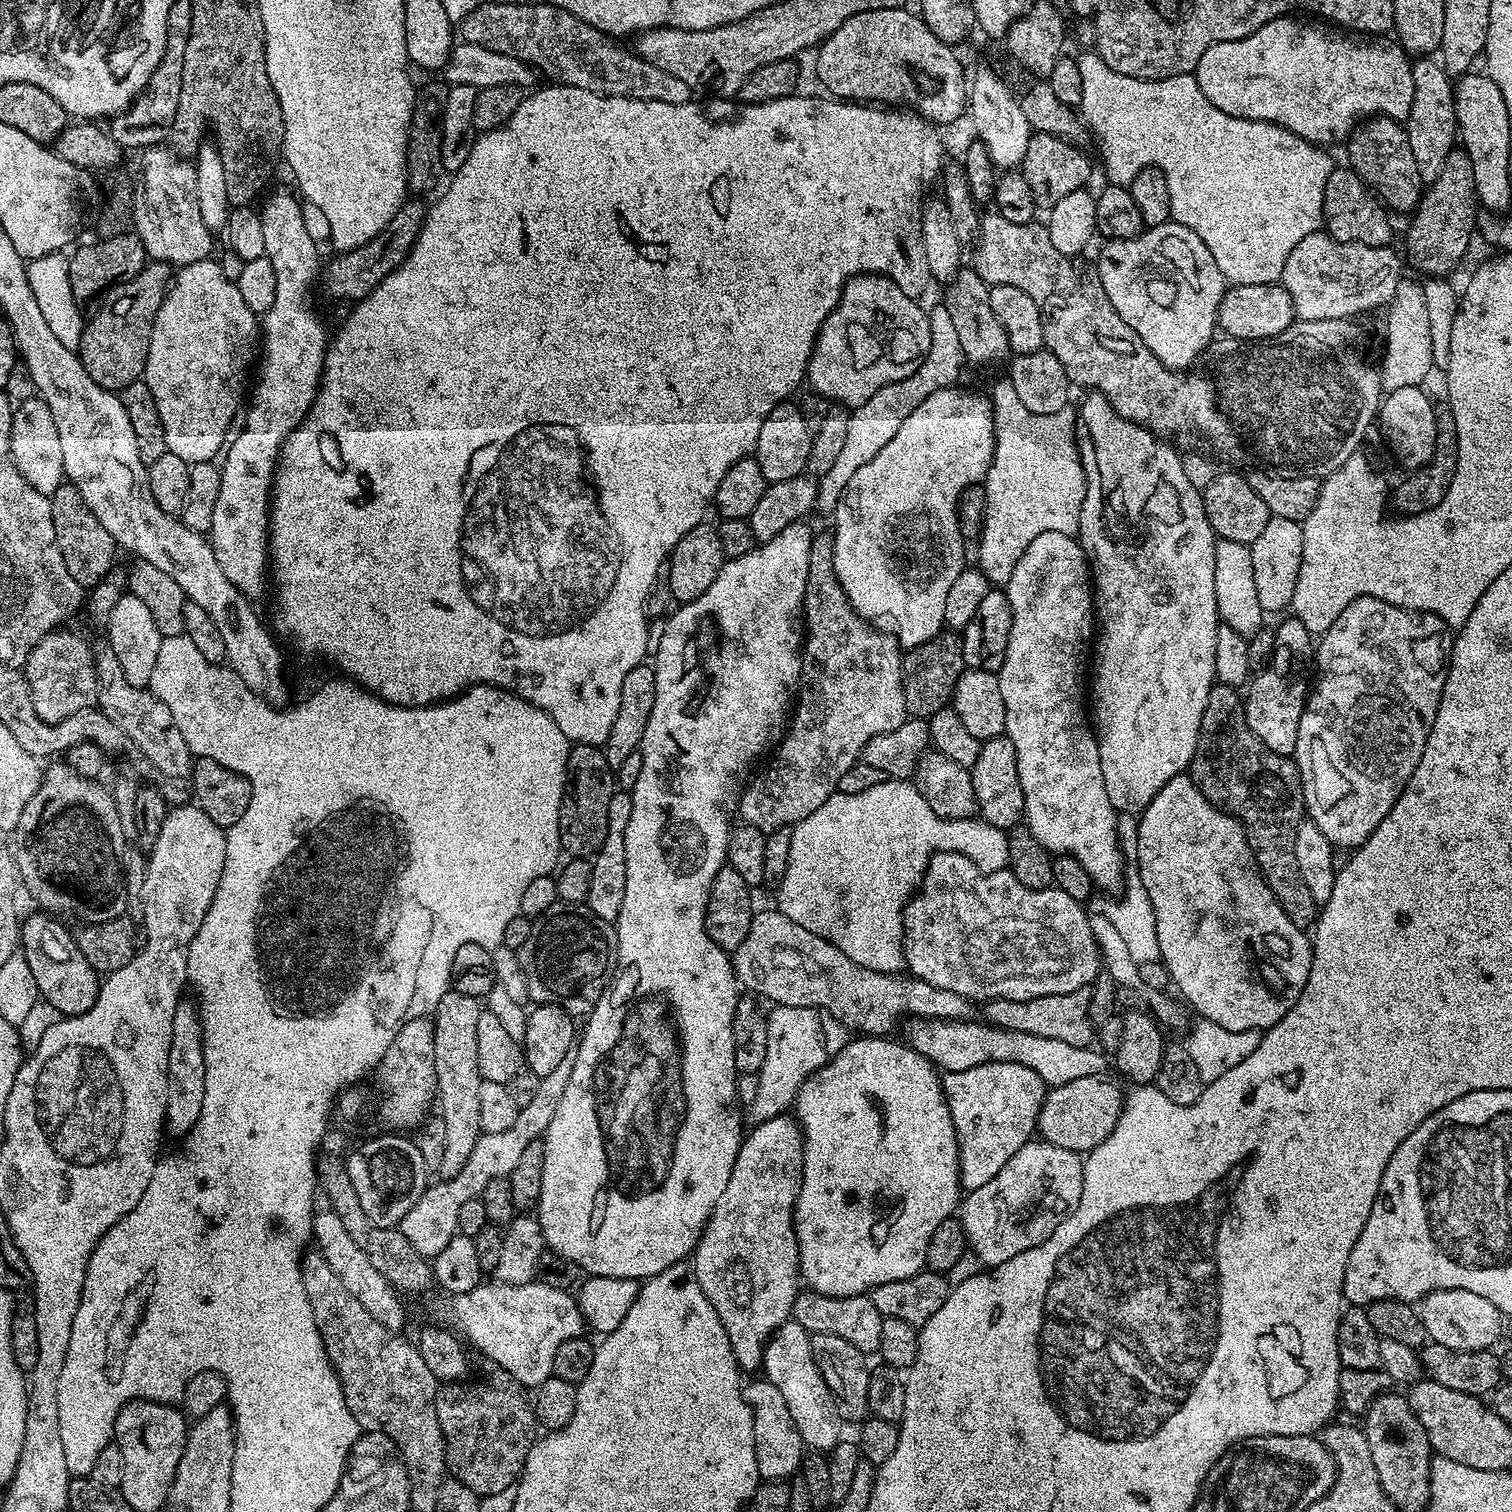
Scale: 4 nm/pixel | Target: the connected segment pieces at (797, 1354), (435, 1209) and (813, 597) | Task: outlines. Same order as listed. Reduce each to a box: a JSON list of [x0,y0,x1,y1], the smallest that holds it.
[[762,1318,842,1454],[398,1051,575,1258],[738,535,909,834]]

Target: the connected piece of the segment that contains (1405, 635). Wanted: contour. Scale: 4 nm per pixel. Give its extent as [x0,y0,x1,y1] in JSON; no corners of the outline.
[1294,596,1453,850]

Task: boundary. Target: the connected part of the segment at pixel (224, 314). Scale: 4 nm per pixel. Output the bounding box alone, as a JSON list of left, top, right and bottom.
[142,258,258,466]

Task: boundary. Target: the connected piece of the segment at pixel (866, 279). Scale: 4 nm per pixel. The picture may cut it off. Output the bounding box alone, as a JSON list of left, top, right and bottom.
[807,276,930,409]

